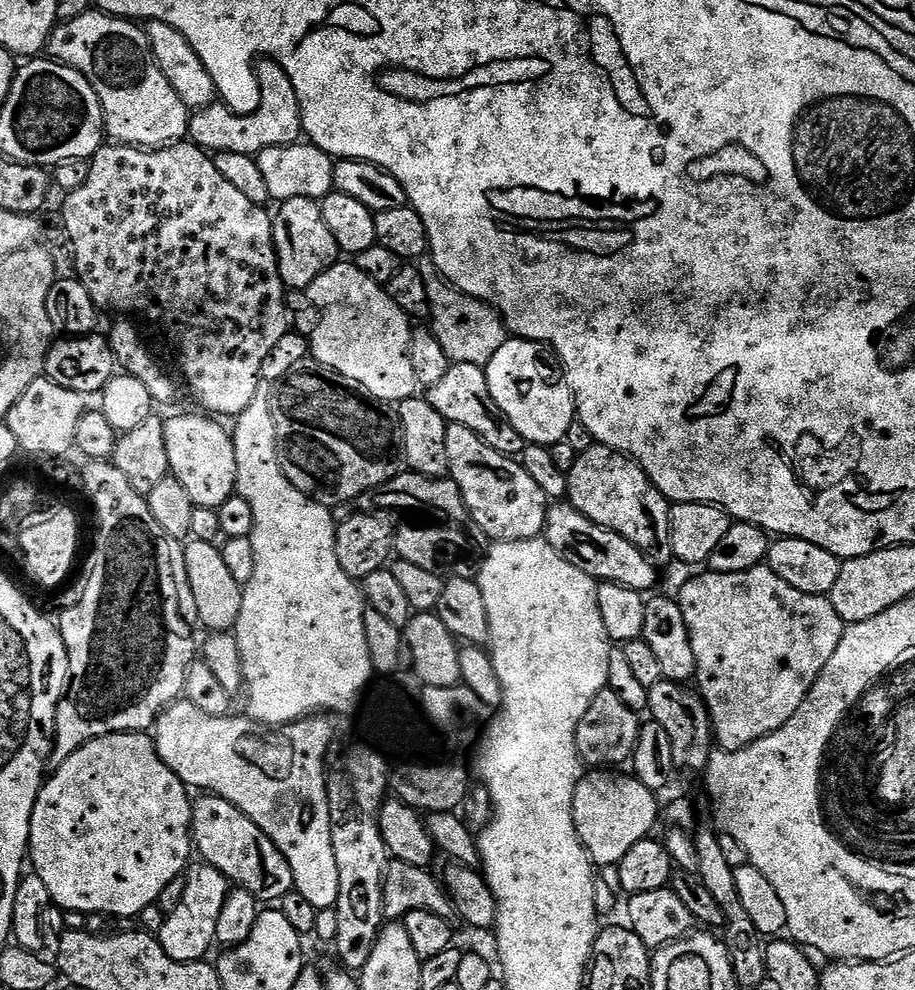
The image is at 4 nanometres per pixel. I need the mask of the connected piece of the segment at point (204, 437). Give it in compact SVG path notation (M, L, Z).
M208 414L200 416L172 416L164 420L168 471L182 482L190 502L197 508L220 509L222 502L237 495L238 458L234 452L231 431L223 428L219 419Z

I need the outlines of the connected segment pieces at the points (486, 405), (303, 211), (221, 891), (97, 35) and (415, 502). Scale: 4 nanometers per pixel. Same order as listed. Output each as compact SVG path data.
M449 363L445 377L438 382L438 386L427 389L426 398L430 406L434 406L434 410L438 410L438 414L442 414L442 418L449 424L466 426L466 430L485 440L503 456L516 458L523 453L526 442L518 434L518 430L508 424L508 420L498 410L494 398L490 398L488 373L481 365Z
M290 198L279 205L272 216L272 241L276 247L276 261L280 277L288 290L306 290L314 278L337 263L341 250L334 242L334 234L326 227L319 203L310 198Z
M203 862L197 865L197 868L192 866L187 869L182 902L178 902L178 910L167 913L158 933L160 945L166 954L183 964L189 964L191 960L204 960L207 952L214 948L218 917L222 914L222 906L230 891L230 881L217 868Z
M85 10L82 18L65 20L65 24L64 21L57 23L52 29L46 49L47 55L59 63L69 64L74 70L87 76L104 111L105 133L117 144L131 144L134 148L149 150L181 143L188 136L190 110L182 102L182 98L174 94L174 86L166 82L166 74L158 70L145 29L127 18L110 16L99 10Z
M404 470L399 476L388 480L371 493L370 500L377 504L373 504L377 509L394 514L398 521L394 552L399 559L414 562L414 566L422 566L422 570L430 570L445 578L476 580L479 577L484 559L488 556L490 537L474 522L474 518L462 498L462 490L451 478L423 476L411 470Z

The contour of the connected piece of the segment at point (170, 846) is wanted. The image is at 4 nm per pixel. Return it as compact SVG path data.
M115 732L109 736L103 736L83 744L64 764L55 769L56 773L45 779L44 787L41 788L36 805L30 818L30 838L28 850L30 853L31 871L42 882L46 882L50 889L50 898L57 909L65 908L68 912L101 912L104 916L134 916L139 917L148 907L159 901L162 890L174 882L189 867L188 859L194 856L192 842L192 806L184 783L177 778L162 762L162 758L156 752L156 742L151 735L143 732Z

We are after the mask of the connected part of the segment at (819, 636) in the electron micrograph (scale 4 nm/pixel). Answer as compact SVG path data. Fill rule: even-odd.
M767 563L759 564L758 567L750 570L742 570L738 574L722 574L711 570L701 572L704 572L701 576L696 576L681 586L678 599L682 618L686 618L690 646L694 646L694 658L696 659L694 680L695 683L700 683L698 691L704 698L704 705L708 707L709 714L712 715L715 743L725 752L736 752L739 748L744 748L747 744L752 744L756 740L770 735L771 732L776 732L782 726L786 726L786 722L790 722L790 718L794 718L798 706L802 706L806 694L810 694L816 676L822 674L826 662L830 662L830 658L834 658L834 650L838 650L838 642L842 642L842 634L846 625L842 618L838 618L838 610L834 610L828 596L802 594L802 590L794 590L794 586L790 586L790 582L782 582L782 578L778 578L778 574L774 574L774 570L770 570Z

